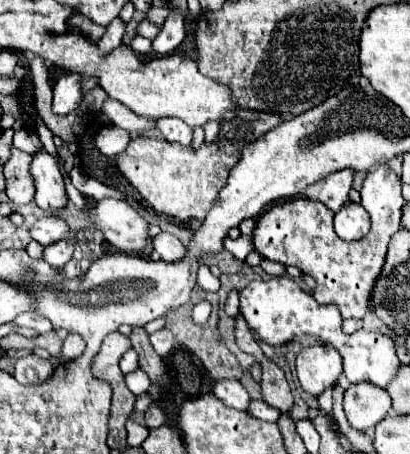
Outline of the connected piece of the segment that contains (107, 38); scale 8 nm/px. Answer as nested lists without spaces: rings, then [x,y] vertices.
[[[116,17],[116,19],[106,27],[106,30],[107,32],[97,42],[98,48],[103,56],[122,44],[125,24],[122,23],[119,17]]]

